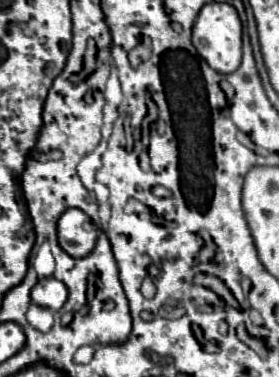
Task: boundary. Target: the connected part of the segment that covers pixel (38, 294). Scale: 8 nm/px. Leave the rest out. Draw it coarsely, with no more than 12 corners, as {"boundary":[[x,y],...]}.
{"boundary":[[42,278],[32,288],[32,302],[60,310],[68,288],[56,278]]}

